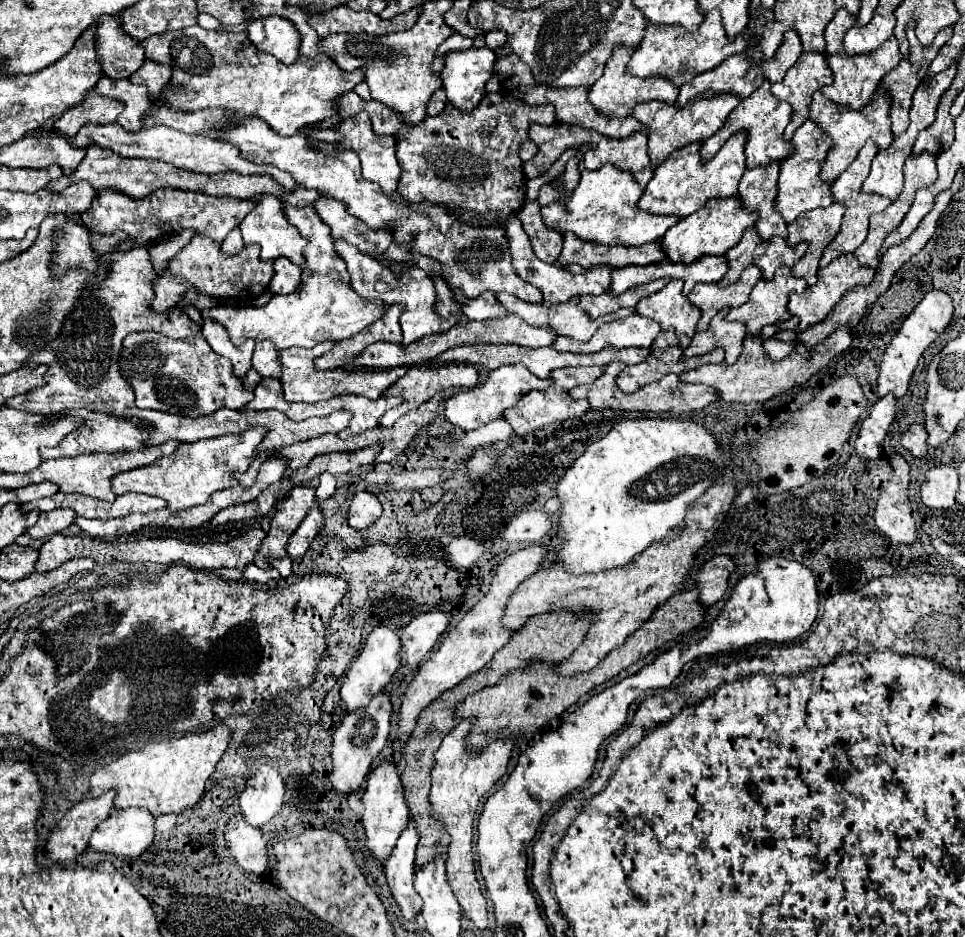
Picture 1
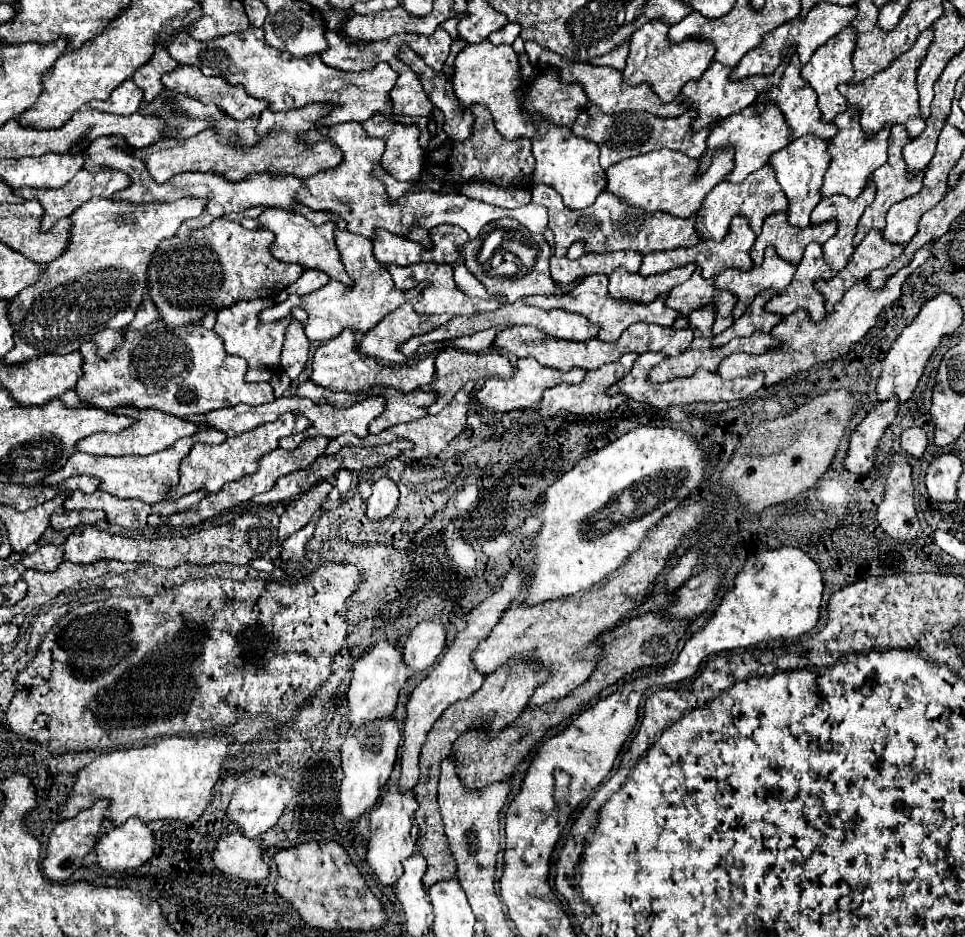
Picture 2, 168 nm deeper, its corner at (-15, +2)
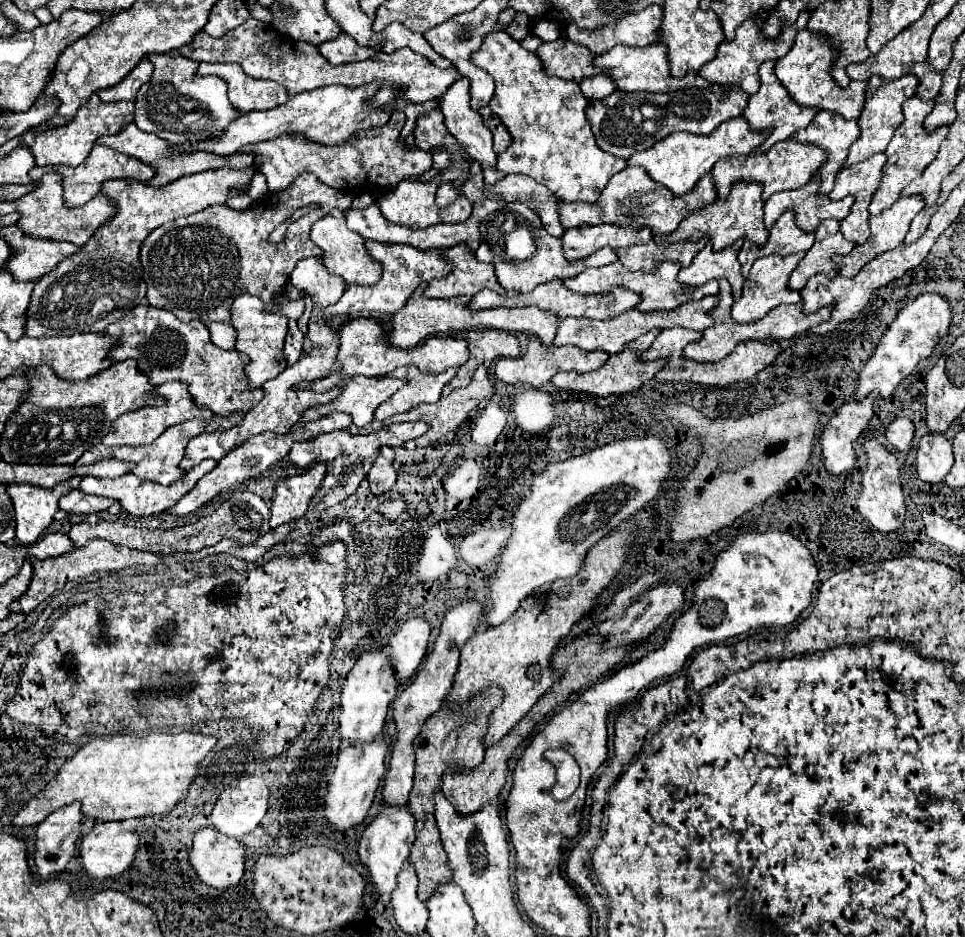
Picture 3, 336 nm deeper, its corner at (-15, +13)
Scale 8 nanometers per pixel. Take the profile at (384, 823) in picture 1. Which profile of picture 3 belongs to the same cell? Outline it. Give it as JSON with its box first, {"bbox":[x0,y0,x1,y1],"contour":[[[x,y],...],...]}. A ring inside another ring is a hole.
{"bbox":[359,805,415,893],"contour":[[[383,805],[383,811],[365,827],[363,837],[359,841],[359,859],[369,867],[379,893],[391,893],[397,885],[397,873],[401,871],[403,863],[409,859],[411,845],[415,841],[413,829],[413,815],[407,805]]]}

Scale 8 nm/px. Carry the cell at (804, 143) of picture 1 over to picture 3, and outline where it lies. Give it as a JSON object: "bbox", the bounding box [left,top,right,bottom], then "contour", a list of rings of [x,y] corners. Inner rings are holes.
{"bbox":[843,75,917,167],"contour":[[[907,75],[907,77],[901,77],[897,81],[891,81],[891,83],[883,83],[879,81],[879,77],[871,77],[867,81],[867,89],[865,89],[865,105],[863,105],[863,111],[857,119],[859,123],[859,139],[851,145],[849,149],[849,155],[847,155],[847,161],[843,167],[851,167],[853,163],[859,163],[859,161],[865,161],[869,159],[871,155],[875,153],[881,153],[887,149],[889,141],[893,139],[893,133],[895,129],[901,125],[903,121],[903,111],[901,111],[901,105],[905,99],[913,97],[917,89],[917,77],[915,75]]]}

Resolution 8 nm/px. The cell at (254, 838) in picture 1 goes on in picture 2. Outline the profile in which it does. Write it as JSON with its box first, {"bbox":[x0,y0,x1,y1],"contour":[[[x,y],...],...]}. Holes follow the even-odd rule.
{"bbox":[211,830,269,882],"contour":[[[235,830],[223,832],[217,838],[211,858],[217,872],[223,876],[241,878],[247,882],[265,880],[269,876],[269,866],[263,862],[259,840],[247,840]]]}

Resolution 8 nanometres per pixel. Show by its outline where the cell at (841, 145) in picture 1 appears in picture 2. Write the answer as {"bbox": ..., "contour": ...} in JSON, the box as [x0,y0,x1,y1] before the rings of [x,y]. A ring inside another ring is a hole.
{"bbox":[839,26,933,138],"contour":[[[933,26],[921,32],[915,44],[895,58],[895,64],[889,64],[885,70],[877,72],[875,76],[863,80],[861,84],[839,84],[839,92],[847,98],[849,106],[859,106],[861,110],[861,126],[867,134],[877,132],[883,124],[907,124],[909,136],[917,138],[925,130],[925,120],[919,114],[919,96],[917,96],[917,68],[921,60],[927,56],[927,48],[933,42]]]}

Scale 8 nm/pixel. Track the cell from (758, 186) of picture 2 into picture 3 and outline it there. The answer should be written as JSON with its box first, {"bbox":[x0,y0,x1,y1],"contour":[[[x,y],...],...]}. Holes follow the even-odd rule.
{"bbox":[711,139,825,201],"contour":[[[785,139],[775,143],[769,151],[759,153],[759,155],[747,155],[747,157],[731,157],[715,163],[715,169],[711,171],[713,183],[717,189],[717,199],[725,201],[731,187],[737,181],[755,181],[763,189],[763,201],[767,201],[773,193],[779,191],[791,191],[791,189],[801,189],[811,181],[811,175],[817,171],[817,167],[825,161],[823,149],[811,147],[811,145],[801,145],[795,139]]]}

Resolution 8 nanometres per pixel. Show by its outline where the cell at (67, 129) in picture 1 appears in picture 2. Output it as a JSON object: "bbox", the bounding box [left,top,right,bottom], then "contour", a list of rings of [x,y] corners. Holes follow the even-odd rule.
{"bbox":[103,80,143,116],"contour":[[[125,80],[117,90],[113,90],[113,102],[107,100],[103,102],[103,108],[107,106],[115,106],[117,114],[123,114],[123,116],[129,116],[133,112],[139,110],[141,106],[141,100],[143,100],[143,90],[139,86],[135,86],[133,80]]]}

